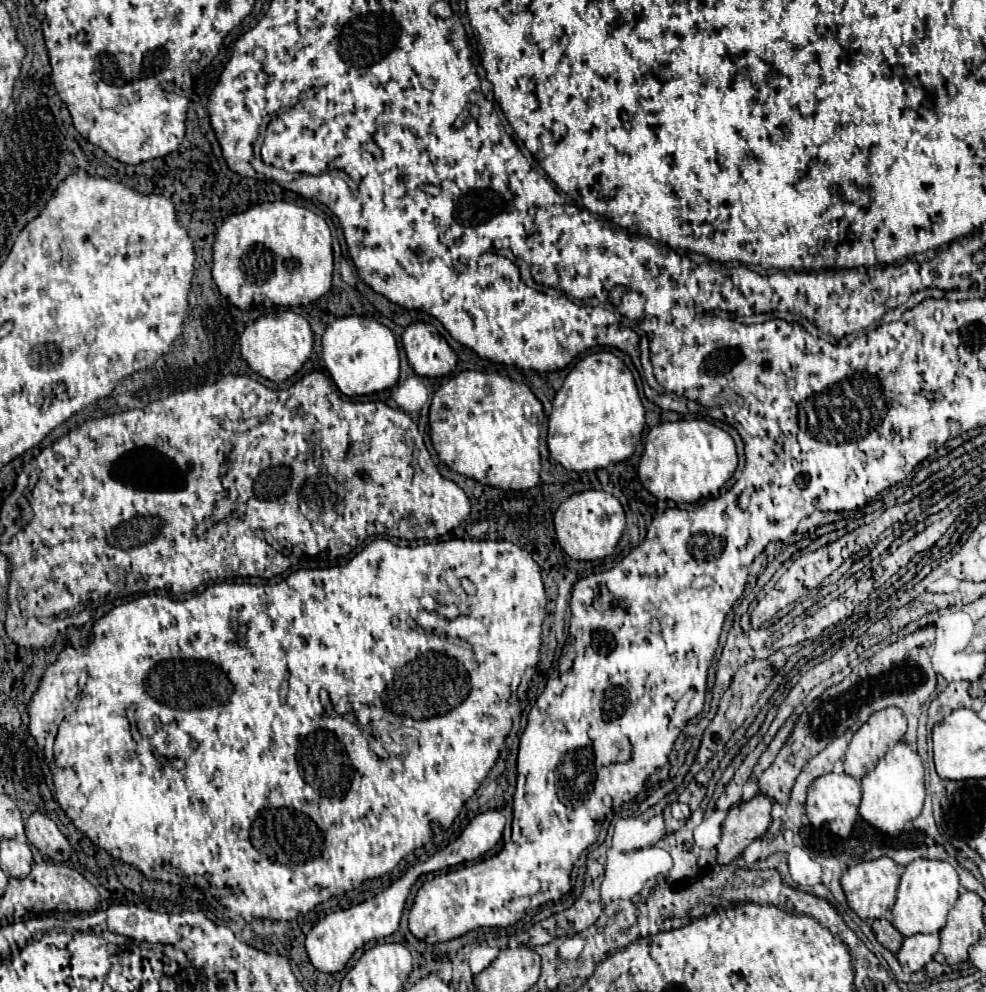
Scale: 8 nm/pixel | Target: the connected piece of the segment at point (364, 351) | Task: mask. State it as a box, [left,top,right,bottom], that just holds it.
[323,317,399,397]

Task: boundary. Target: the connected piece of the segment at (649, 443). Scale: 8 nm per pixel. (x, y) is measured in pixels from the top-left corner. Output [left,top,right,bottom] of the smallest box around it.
[639,419,735,503]

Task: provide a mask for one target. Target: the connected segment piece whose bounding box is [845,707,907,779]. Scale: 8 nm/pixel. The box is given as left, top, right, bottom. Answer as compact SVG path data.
M887 707L873 713L853 735L845 753L845 773L861 779L875 769L879 759L891 745L899 743L905 735L907 719L901 709Z

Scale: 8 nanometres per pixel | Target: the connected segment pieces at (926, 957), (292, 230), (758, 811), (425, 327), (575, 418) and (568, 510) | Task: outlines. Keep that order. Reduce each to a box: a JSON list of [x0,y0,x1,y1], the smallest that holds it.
[[897,935,939,973],[213,201,333,309],[717,793,773,863],[401,323,457,377],[547,351,645,471],[553,489,625,561]]

